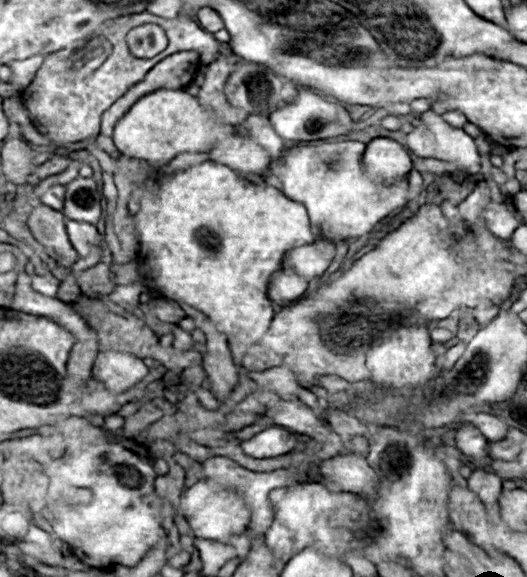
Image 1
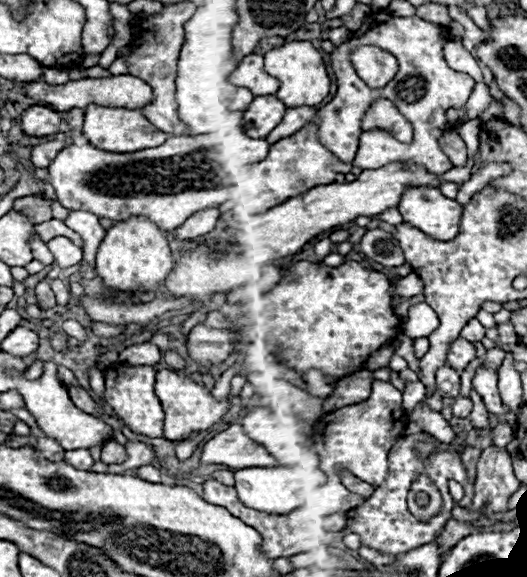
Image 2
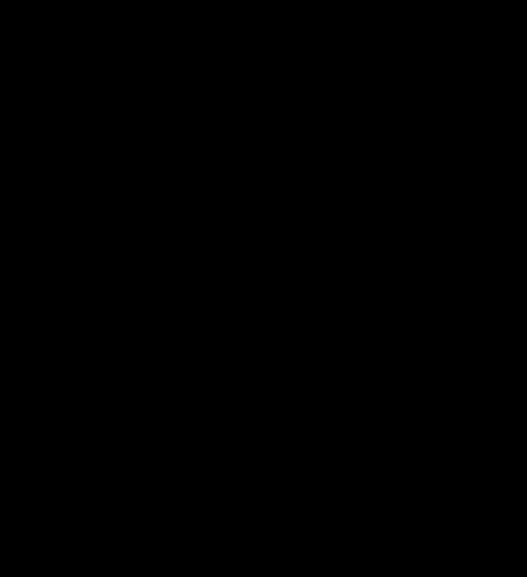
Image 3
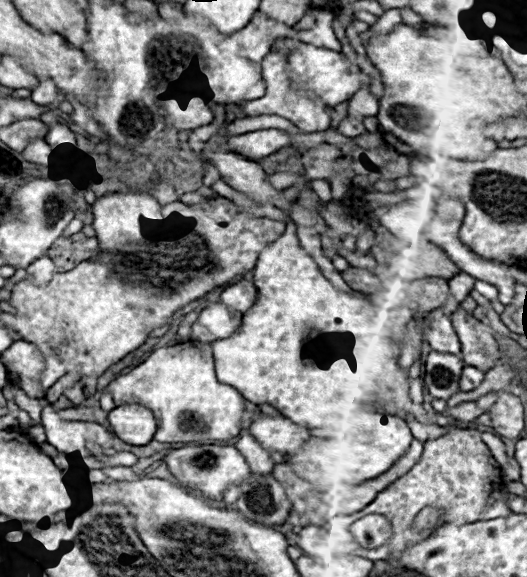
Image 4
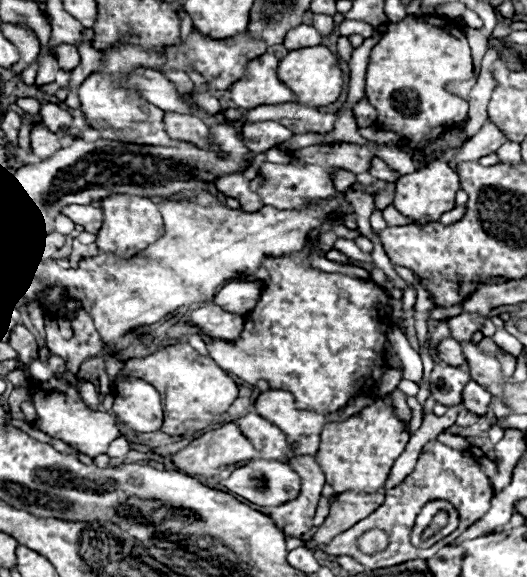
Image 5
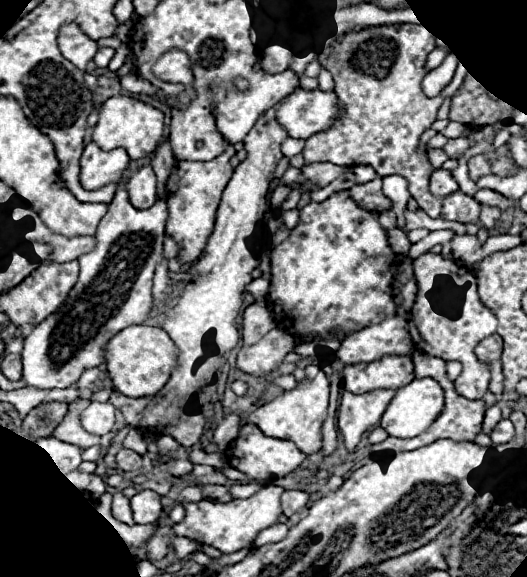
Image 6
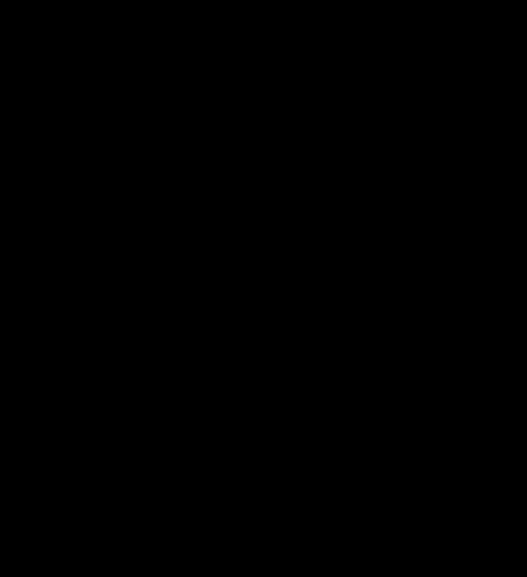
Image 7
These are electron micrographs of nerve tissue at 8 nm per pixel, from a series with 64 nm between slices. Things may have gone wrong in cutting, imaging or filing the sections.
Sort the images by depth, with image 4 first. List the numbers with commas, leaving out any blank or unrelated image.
4, 1, 5, 6, 2

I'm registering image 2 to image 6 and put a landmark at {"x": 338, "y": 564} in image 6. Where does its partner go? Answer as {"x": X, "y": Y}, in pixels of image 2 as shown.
{"x": 100, "y": 530}

